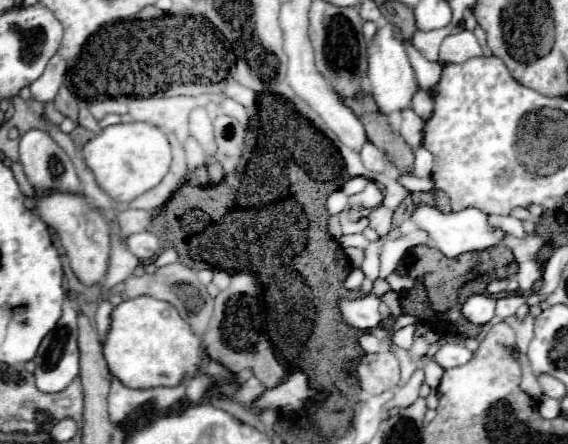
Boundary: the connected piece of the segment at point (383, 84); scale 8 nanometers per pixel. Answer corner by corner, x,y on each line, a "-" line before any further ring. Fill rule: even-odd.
384,25
376,31
370,49
368,49
368,77
370,77
370,91
380,107
382,113
392,113
392,111
402,111
410,107
414,93
418,91
416,85
416,75
414,69
408,61
406,47
402,39
396,37
396,27
394,25

